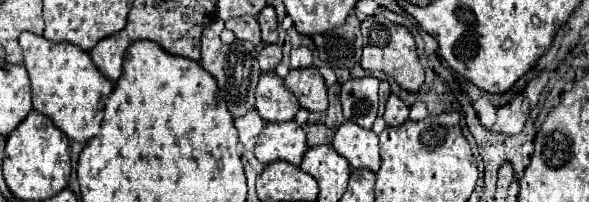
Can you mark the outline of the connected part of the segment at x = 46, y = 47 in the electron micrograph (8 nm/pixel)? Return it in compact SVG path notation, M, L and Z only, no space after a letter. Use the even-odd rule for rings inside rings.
M24 31L20 33L20 45L24 49L24 67L30 79L34 109L50 117L68 139L80 143L90 141L98 133L102 121L98 113L112 93L114 83L98 71L86 51L72 43L52 43L42 35Z

